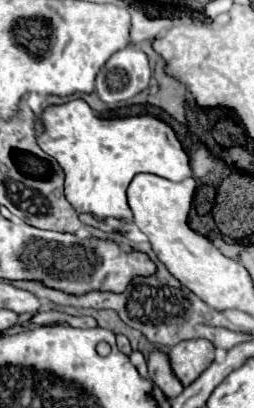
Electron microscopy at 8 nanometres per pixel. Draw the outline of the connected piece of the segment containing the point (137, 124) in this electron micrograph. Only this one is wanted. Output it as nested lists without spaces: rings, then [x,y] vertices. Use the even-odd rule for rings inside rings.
[[[82,100],[48,106],[42,112],[44,132],[38,146],[52,156],[64,172],[64,194],[76,212],[88,212],[98,218],[132,220],[126,190],[136,174],[156,174],[172,182],[192,176],[188,156],[174,130],[154,116],[100,118]]]

